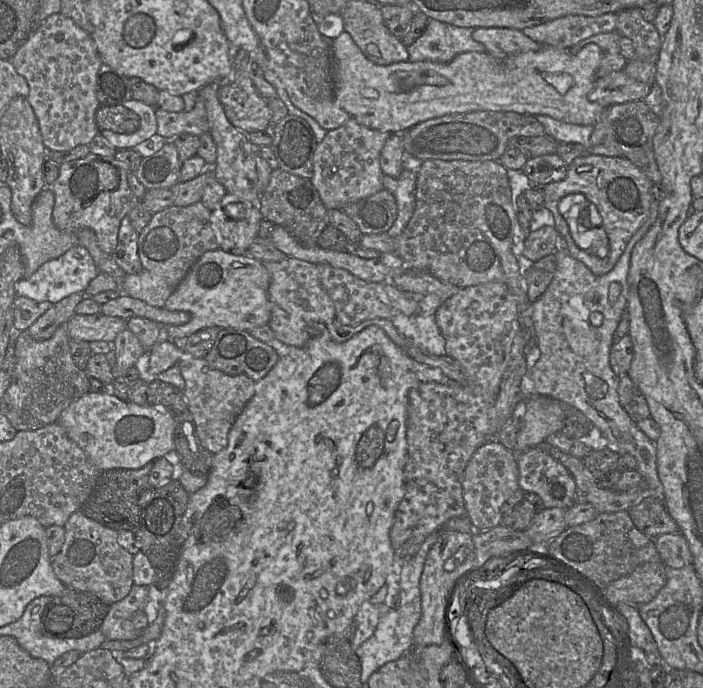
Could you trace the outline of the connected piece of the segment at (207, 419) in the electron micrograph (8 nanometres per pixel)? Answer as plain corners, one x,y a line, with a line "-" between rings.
184,353
178,362
185,381
182,391
202,445
216,454
228,445
228,434
236,418
255,393
255,381
246,375
230,376
212,368
205,358

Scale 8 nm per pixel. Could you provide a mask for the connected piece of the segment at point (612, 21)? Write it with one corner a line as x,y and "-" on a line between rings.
606,13
596,17
568,15
522,31
542,46
567,50
594,35
615,31
617,14

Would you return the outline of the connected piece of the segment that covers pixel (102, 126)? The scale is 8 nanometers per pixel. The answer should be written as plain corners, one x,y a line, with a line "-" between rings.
122,104
100,106
95,120
99,130
111,130
120,134
133,134
140,128
138,114

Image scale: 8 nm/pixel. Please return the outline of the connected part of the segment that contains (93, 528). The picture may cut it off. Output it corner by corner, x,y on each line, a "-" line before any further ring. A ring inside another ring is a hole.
80,511
72,513
63,527
65,530
63,545
59,553
51,558
51,565
57,578
66,588
93,593
109,605
125,598
133,586
133,555
118,544
117,531
87,518

